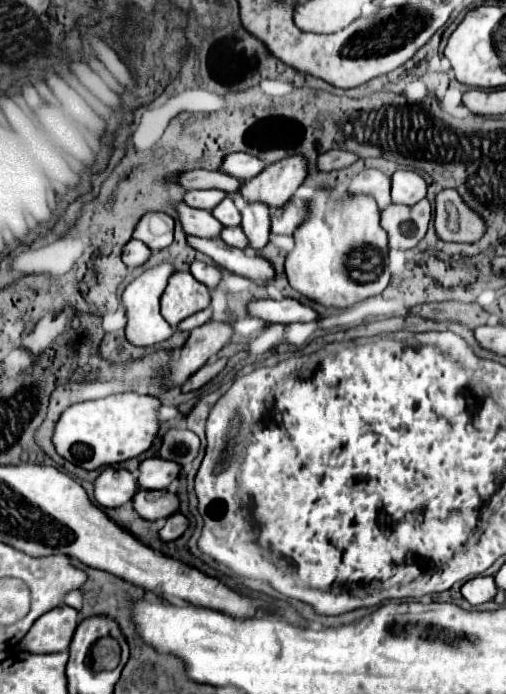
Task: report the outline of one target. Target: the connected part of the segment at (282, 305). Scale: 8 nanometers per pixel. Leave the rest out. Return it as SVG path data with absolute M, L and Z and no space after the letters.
M294 298L282 300L254 300L248 306L248 312L256 318L262 318L272 324L292 324L292 322L312 322L318 320L318 312Z

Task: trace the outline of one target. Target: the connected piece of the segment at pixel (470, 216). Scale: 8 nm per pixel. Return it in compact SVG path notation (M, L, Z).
M442 190L436 196L436 234L444 242L472 244L486 234L486 222L472 208L466 208L456 190Z

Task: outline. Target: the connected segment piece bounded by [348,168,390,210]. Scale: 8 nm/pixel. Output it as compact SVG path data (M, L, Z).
M366 168L362 170L350 184L348 188L350 192L366 192L372 194L380 206L380 210L384 210L390 204L390 176L386 176L384 172L376 170L376 168Z

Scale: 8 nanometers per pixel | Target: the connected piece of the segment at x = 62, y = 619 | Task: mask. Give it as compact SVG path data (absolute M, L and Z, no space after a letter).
M60 606L42 614L30 632L22 638L20 648L34 654L50 654L68 650L72 634L78 626L78 612L70 606Z

